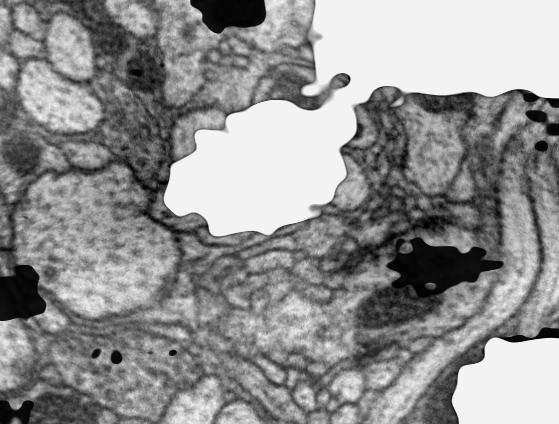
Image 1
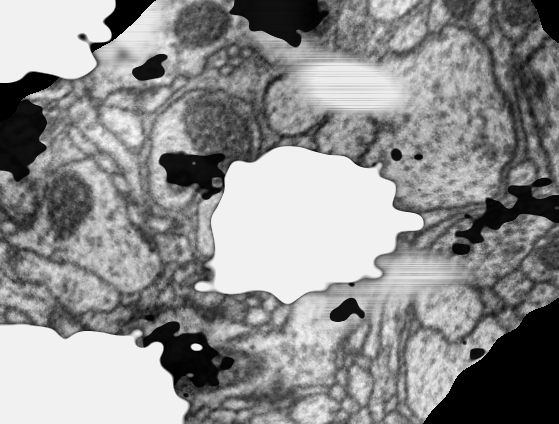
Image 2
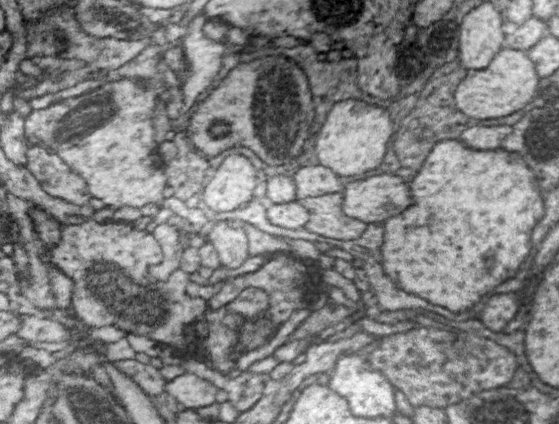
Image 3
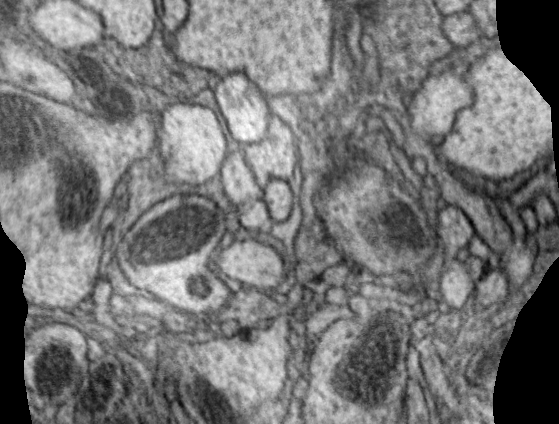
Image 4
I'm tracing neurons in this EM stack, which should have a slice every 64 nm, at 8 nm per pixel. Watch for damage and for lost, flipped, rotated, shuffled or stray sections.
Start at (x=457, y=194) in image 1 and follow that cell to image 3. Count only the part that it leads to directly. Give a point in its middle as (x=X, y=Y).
(x=56, y=180)

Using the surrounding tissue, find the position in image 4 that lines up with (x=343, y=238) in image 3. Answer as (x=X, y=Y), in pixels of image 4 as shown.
(x=294, y=141)

